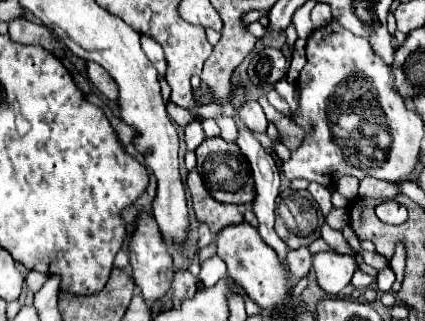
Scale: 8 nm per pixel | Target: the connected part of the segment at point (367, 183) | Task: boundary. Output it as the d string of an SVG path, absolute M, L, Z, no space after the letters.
M364 178L360 182L360 196L364 198L376 198L376 200L388 200L398 194L398 188L394 182L382 182L376 178Z

